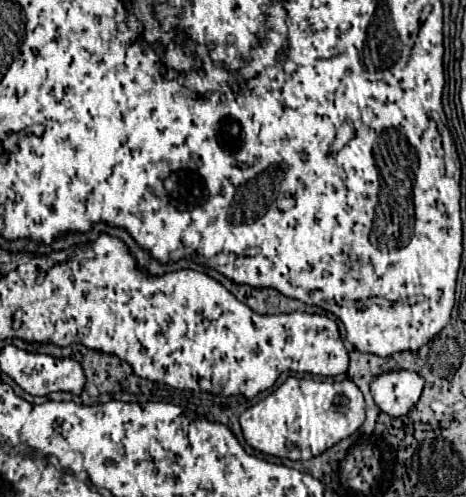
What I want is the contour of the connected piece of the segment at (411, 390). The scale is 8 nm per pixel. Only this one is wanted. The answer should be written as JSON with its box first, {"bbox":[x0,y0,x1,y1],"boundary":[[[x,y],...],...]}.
{"bbox":[370,369,424,417],"boundary":[[[400,369],[374,377],[370,389],[376,405],[384,413],[390,417],[402,417],[418,403],[424,389],[424,377],[416,371]]]}

